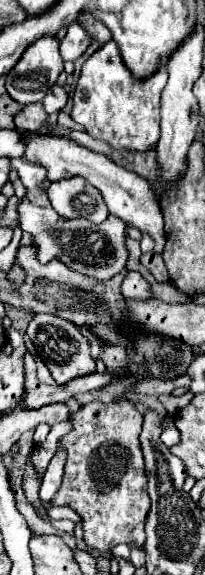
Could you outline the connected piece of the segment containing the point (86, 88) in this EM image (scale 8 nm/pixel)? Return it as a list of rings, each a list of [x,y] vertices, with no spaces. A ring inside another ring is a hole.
[[[108,41],[82,65],[70,117],[84,125],[90,137],[106,141],[112,149],[148,151],[156,147],[160,139],[160,93],[166,85],[166,77],[166,65],[162,65],[146,81],[132,81],[116,43]]]

